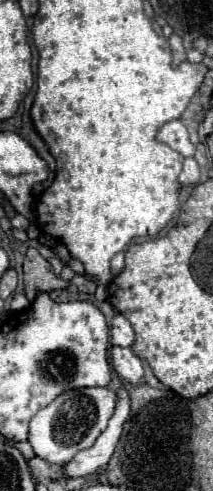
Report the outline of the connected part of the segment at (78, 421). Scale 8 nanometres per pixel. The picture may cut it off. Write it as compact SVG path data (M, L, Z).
M79 388L63 392L33 416L29 426L29 444L45 462L57 466L69 464L79 450L91 448L97 436L107 428L107 422L115 410L115 400L117 394L109 388Z

